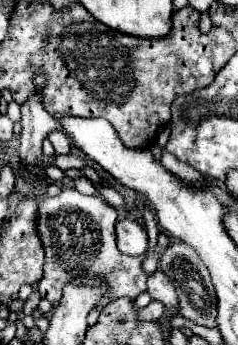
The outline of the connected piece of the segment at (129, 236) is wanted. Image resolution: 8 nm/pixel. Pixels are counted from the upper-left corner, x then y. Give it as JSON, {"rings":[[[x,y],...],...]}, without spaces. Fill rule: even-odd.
{"rings":[[[122,219],[116,223],[116,237],[118,249],[126,255],[142,255],[148,249],[146,229],[132,219]]]}

